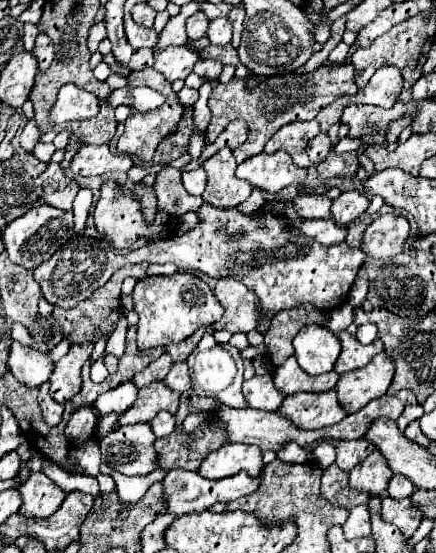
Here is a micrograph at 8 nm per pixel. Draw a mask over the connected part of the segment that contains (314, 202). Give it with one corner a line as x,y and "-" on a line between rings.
298,195
292,199
294,211
304,217
304,219
330,219
330,199
324,197
308,197
308,195

